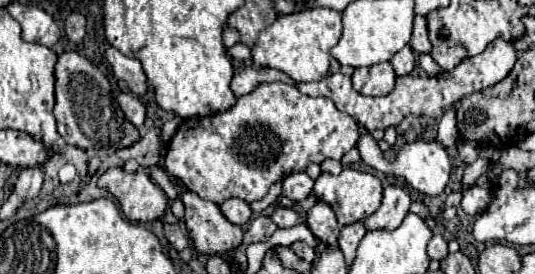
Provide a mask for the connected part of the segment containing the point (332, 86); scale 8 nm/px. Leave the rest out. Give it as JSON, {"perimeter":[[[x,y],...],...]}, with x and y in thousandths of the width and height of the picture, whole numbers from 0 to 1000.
{"perimeter":[[[927,142],[908,172],[905,193],[867,215],[849,259],[826,259],[815,281],[770,281],[770,274],[744,281],[736,332],[718,354],[680,354],[665,339],[658,325],[654,281],[647,281],[643,266],[617,266],[606,288],[587,296],[587,303],[553,303],[553,318],[561,339],[579,347],[579,354],[602,347],[602,354],[621,361],[628,376],[628,398],[636,398],[639,412],[650,412],[665,449],[673,449],[688,485],[695,485],[703,471],[721,478],[725,464],[740,464],[759,420],[819,427],[864,354],[935,303],[957,259],[961,230],[964,230],[961,164],[942,142]]]}

